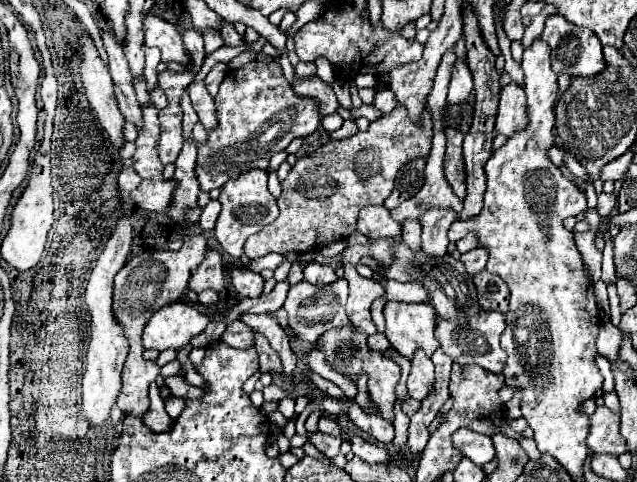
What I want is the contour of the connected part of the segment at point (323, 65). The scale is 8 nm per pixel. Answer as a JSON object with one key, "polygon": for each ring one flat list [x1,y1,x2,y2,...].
{"polygon":[[319,57,315,61,315,65,317,68,317,75,324,82,326,82,329,85,332,85,332,83,335,80,335,77,334,77,334,70,333,70,331,63,329,63,327,59,323,57]]}

